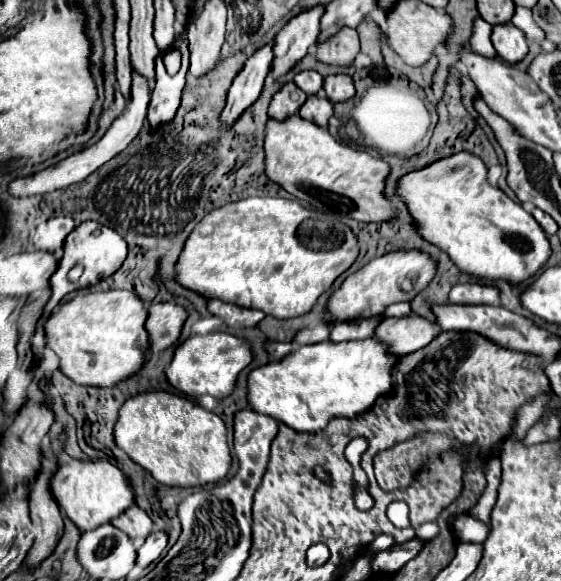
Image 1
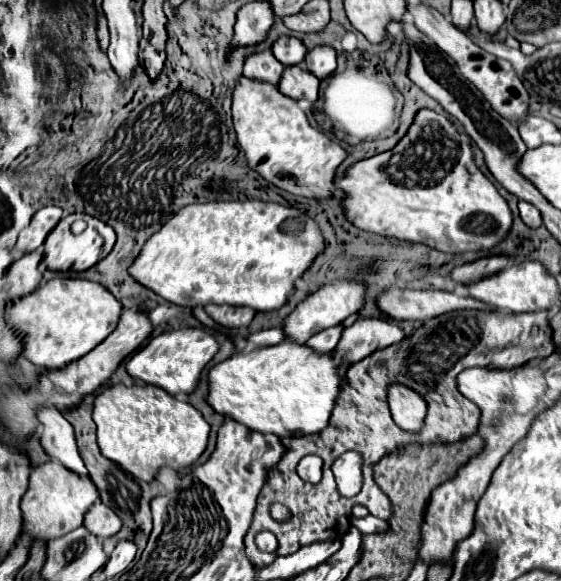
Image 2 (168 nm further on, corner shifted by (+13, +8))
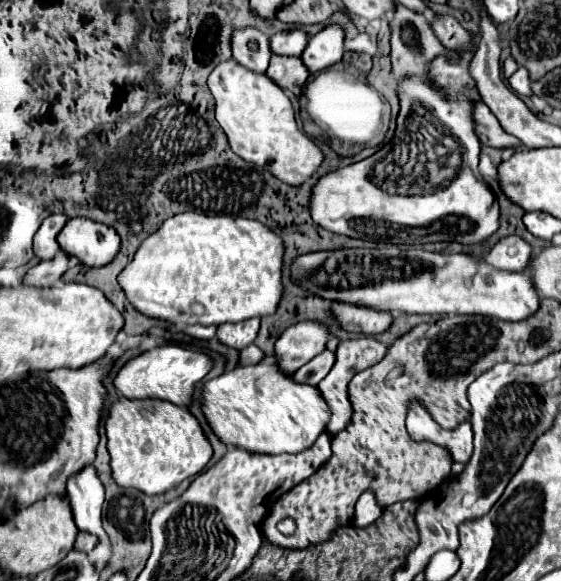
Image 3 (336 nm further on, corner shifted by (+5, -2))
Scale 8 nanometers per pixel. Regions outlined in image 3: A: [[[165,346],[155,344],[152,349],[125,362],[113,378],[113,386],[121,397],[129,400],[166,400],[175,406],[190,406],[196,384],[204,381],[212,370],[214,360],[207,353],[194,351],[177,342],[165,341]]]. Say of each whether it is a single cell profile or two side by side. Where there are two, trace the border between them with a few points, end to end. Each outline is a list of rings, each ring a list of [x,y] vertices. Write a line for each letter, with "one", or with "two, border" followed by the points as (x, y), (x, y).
A: one

